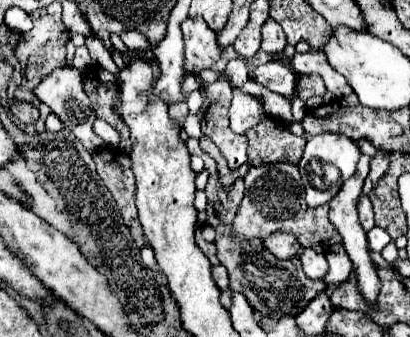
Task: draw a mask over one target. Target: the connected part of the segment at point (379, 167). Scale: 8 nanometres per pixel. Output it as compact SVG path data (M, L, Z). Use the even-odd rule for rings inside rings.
M377 154L377 156L371 160L371 172L369 172L367 180L365 180L363 194L369 194L369 192L375 188L375 184L379 182L379 178L387 172L387 166L389 166L389 156L385 156L385 154Z

